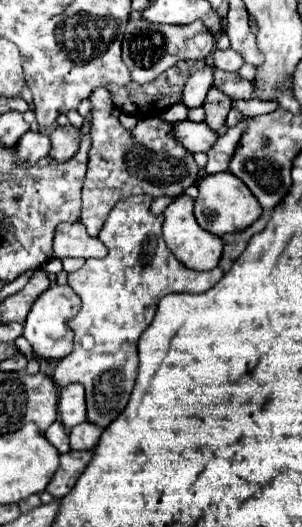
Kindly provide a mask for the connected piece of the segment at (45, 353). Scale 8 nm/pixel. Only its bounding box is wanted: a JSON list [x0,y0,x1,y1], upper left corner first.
[24,284,80,358]

